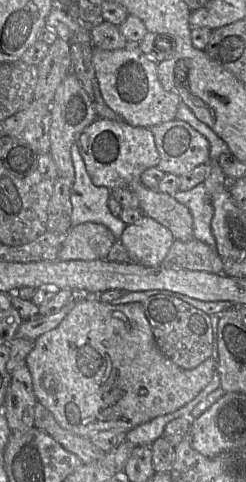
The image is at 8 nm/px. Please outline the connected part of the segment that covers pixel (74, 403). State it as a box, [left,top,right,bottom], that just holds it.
[25,293,217,438]

